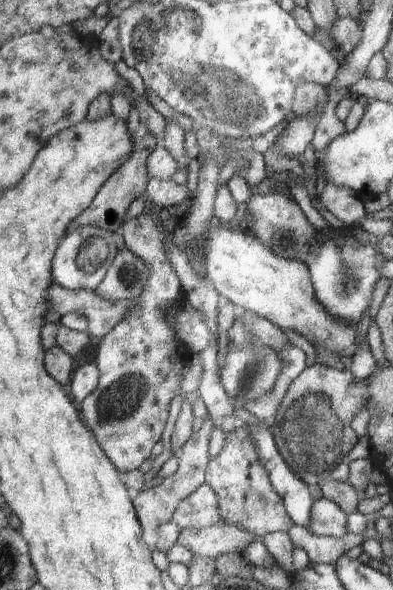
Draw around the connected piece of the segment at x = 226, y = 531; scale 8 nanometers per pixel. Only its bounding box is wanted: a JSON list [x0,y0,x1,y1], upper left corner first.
[176,522,253,560]

